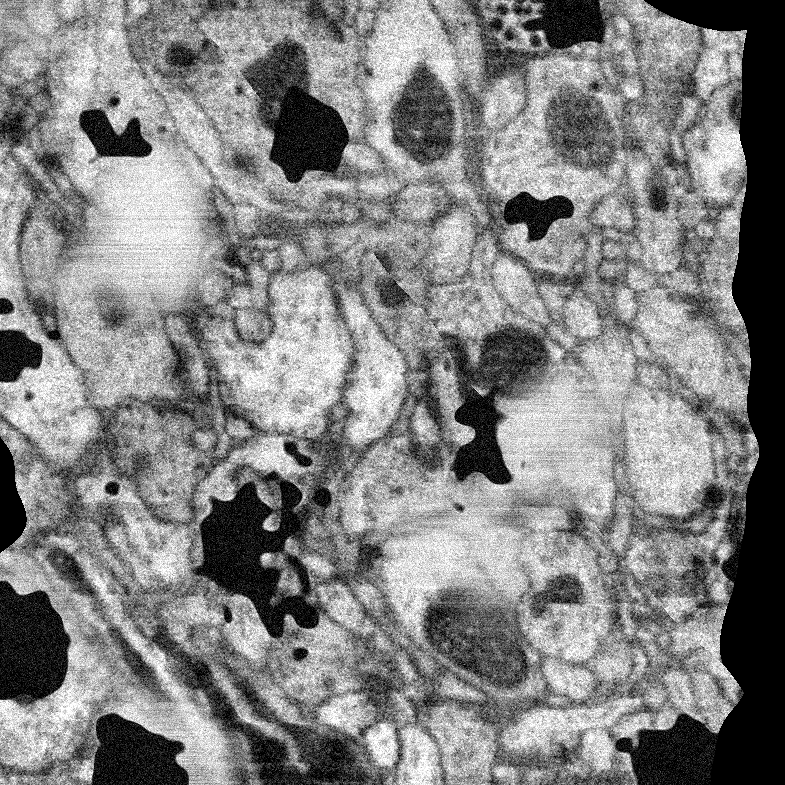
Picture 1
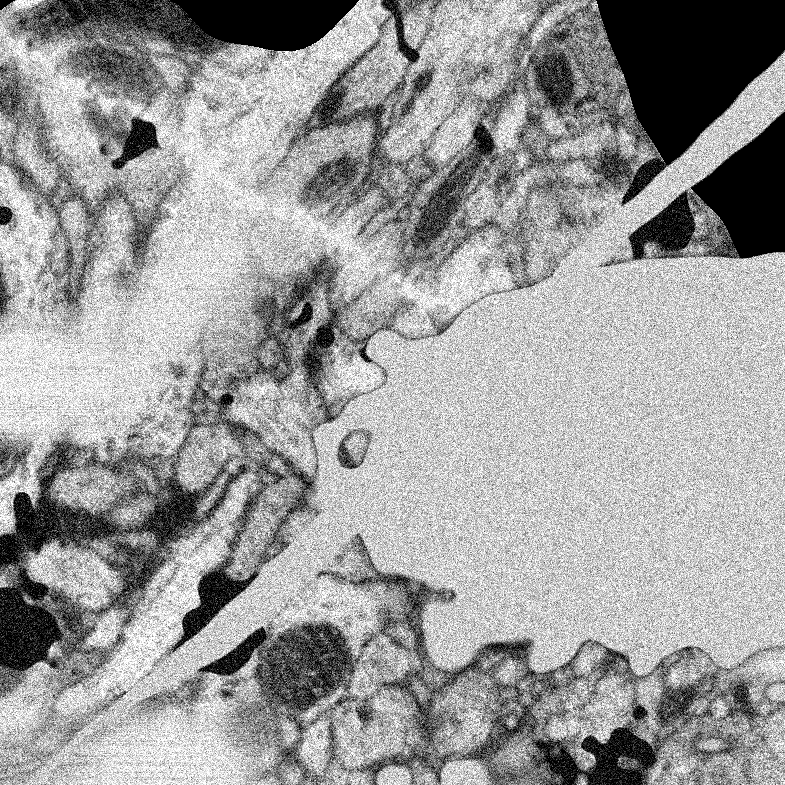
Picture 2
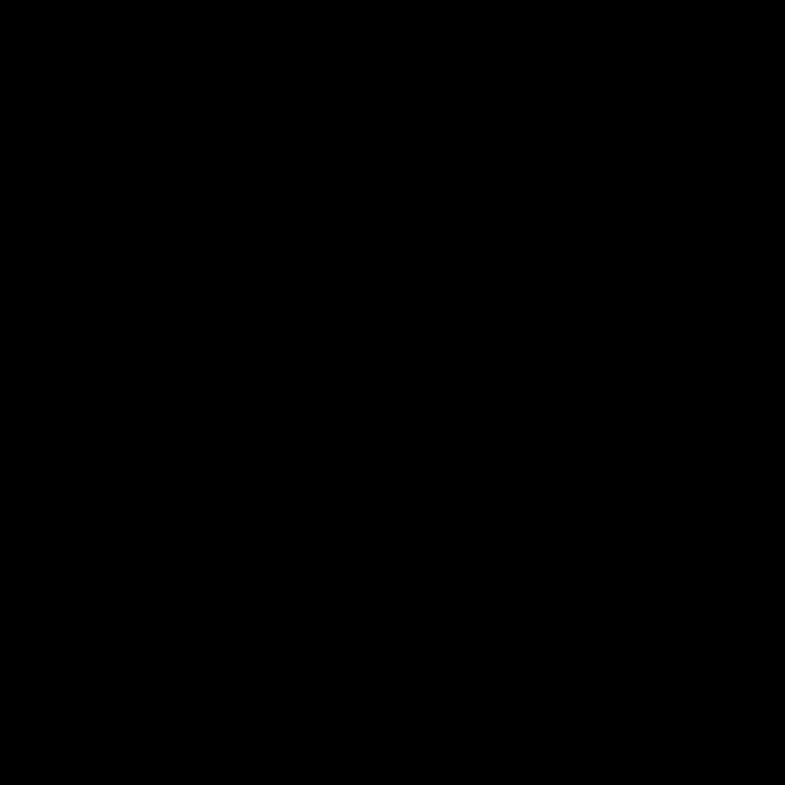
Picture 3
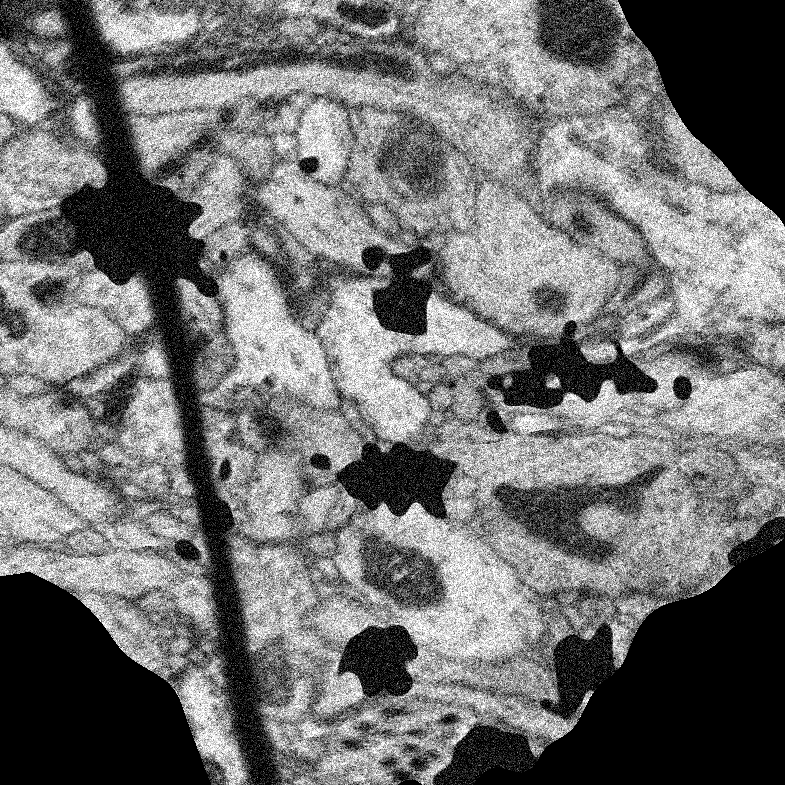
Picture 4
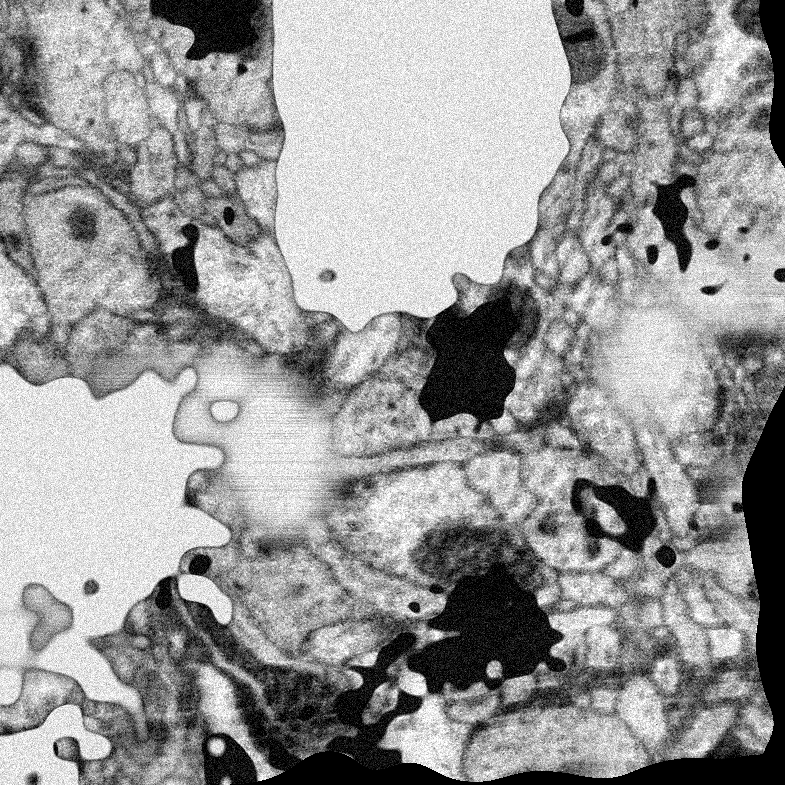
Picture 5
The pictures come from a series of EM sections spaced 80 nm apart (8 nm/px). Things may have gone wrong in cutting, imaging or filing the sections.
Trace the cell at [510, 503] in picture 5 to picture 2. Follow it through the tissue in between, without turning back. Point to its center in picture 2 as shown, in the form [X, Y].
[384, 661]

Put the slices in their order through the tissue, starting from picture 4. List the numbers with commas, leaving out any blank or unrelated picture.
4, 5, 1, 2

